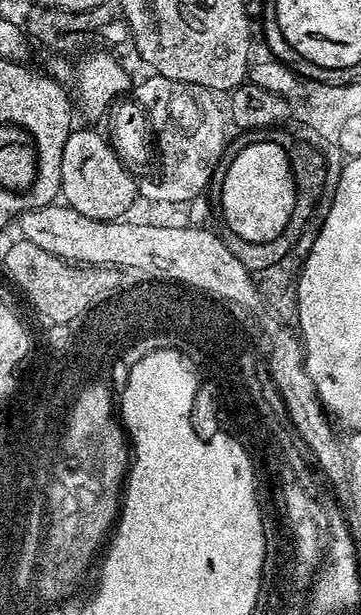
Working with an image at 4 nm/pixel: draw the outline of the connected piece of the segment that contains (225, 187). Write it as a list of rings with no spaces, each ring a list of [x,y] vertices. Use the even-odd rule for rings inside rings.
[[[249,144],[231,161],[227,176],[223,179],[219,209],[225,217],[227,230],[247,241],[275,240],[275,222],[288,222],[291,217],[291,214],[287,214],[287,208],[291,208],[287,184],[292,182],[293,170],[289,165],[288,152],[280,144]]]

